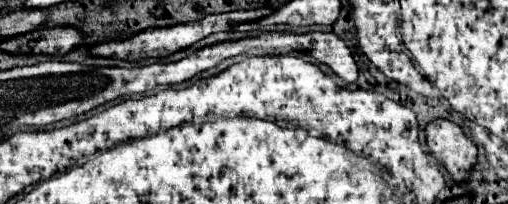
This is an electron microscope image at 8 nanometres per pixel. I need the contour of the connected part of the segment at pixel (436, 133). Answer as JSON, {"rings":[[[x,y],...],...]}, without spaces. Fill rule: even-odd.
{"rings":[[[433,120],[425,128],[427,146],[435,160],[443,164],[457,184],[467,182],[477,164],[477,146],[463,134],[463,130],[449,120]]]}

